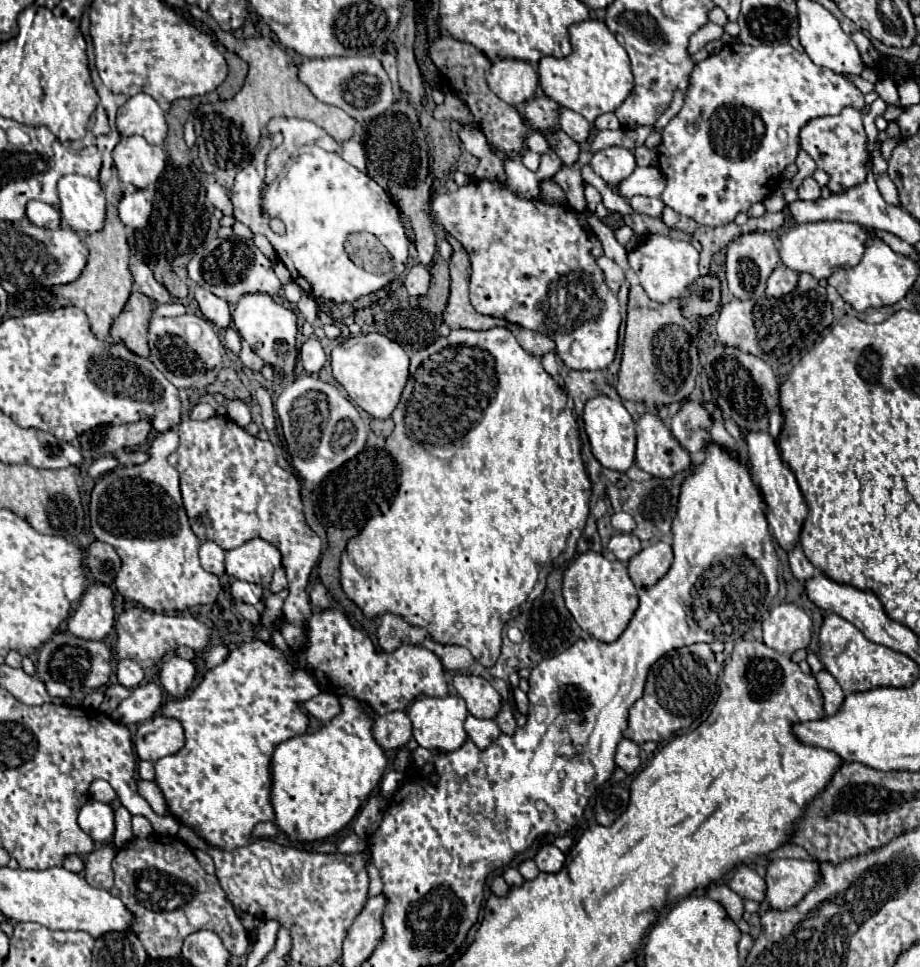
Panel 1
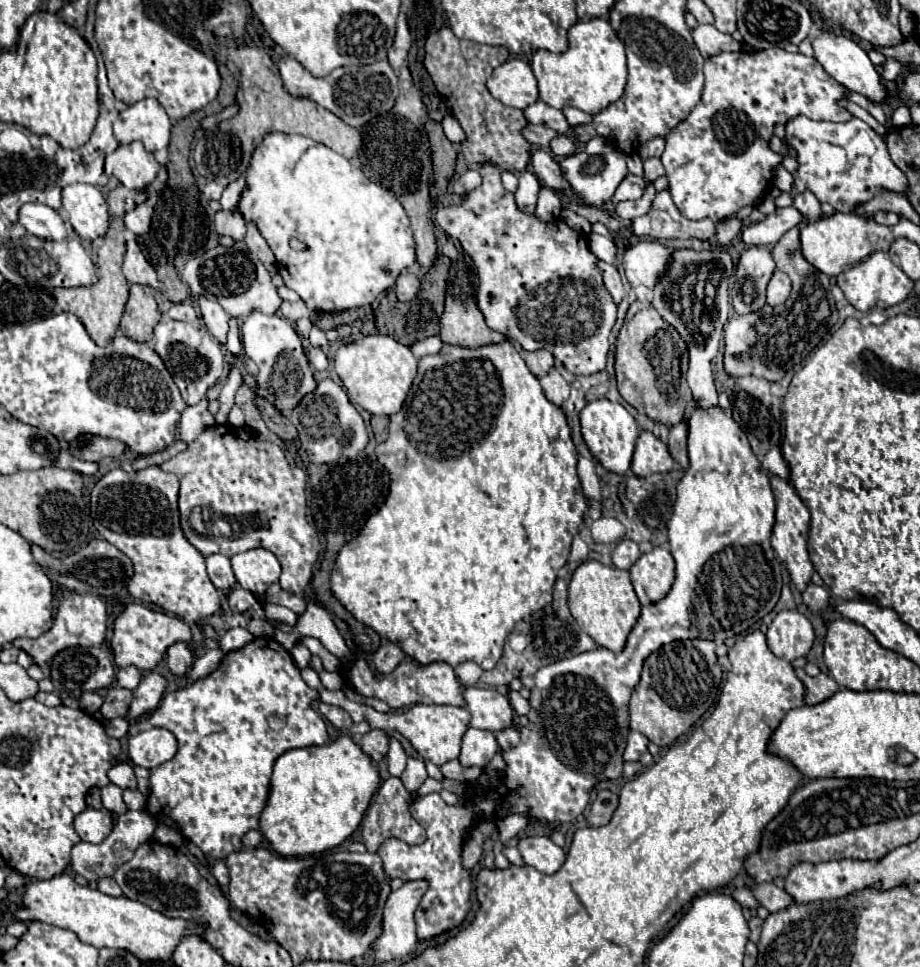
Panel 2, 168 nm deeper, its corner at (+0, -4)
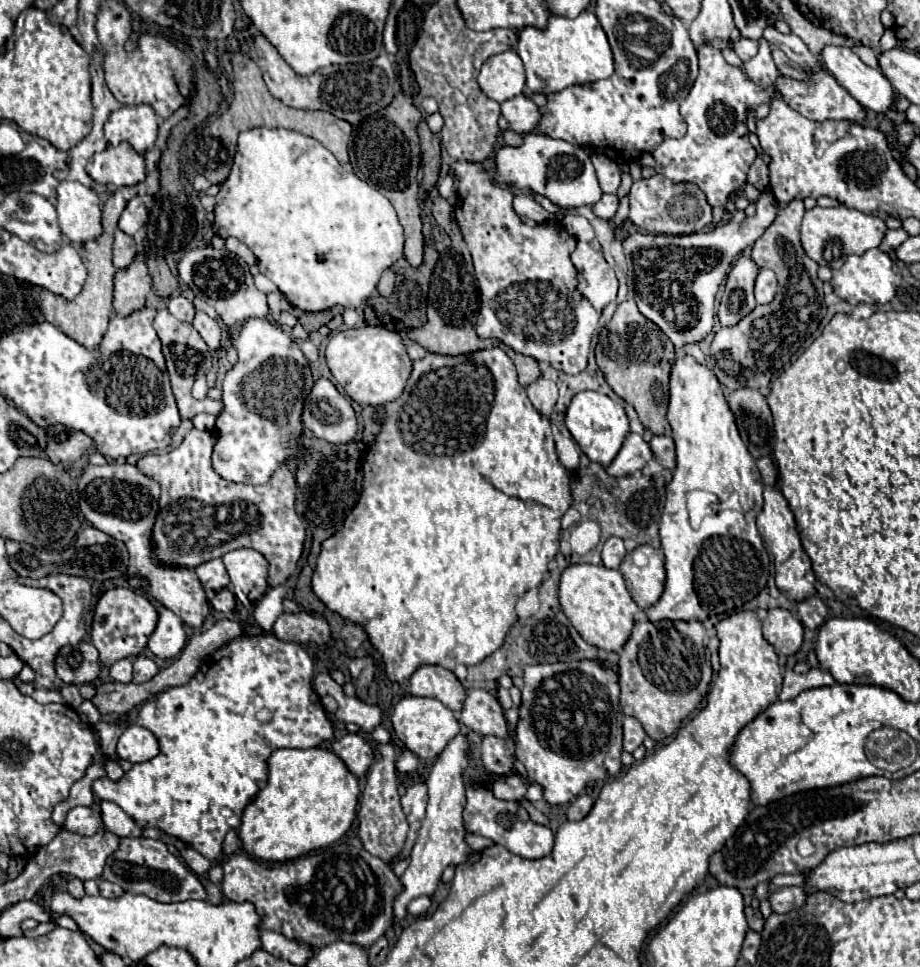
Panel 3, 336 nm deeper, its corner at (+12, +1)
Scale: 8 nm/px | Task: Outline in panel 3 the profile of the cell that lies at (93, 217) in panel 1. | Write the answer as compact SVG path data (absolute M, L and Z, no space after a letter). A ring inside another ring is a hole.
M61 182L57 188L61 232L71 242L95 240L101 234L101 200L79 182Z

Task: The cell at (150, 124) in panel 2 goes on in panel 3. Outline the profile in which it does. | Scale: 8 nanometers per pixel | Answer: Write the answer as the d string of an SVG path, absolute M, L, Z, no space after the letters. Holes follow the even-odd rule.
M123 106L109 116L105 138L111 146L129 142L135 152L145 154L157 140L157 116L149 106Z

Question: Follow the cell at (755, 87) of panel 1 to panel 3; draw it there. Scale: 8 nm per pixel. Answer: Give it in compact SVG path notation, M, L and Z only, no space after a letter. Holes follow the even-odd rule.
M699 46L699 76L681 104L681 114L687 122L687 132L679 140L665 140L655 152L657 174L675 182L693 182L705 194L711 206L723 208L729 192L743 186L747 170L757 158L755 148L747 140L747 108L771 102L775 88L761 88L749 80L739 68L729 66L719 48Z

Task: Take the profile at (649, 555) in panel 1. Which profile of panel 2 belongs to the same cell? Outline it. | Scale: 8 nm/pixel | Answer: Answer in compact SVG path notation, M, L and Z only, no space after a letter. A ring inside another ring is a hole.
M663 547L643 553L629 569L631 583L641 601L655 603L667 595L675 579L675 561Z

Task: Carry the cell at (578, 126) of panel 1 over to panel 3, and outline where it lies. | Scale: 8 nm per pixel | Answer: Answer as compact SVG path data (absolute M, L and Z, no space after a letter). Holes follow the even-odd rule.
M525 94L505 100L501 104L501 114L507 118L509 126L519 134L531 132L539 122L539 108Z

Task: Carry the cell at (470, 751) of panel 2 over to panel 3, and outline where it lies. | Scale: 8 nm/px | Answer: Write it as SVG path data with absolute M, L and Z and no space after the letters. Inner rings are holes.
M457 734L451 744L443 750L439 760L433 764L431 774L427 778L429 788L429 800L427 800L427 816L421 824L419 838L411 850L411 864L401 876L403 892L395 898L393 912L395 920L403 920L407 914L407 904L417 896L431 896L441 880L441 874L447 866L457 866L471 856L471 848L465 844L465 830L461 824L463 814L463 800L465 800L465 788L463 788L463 772L469 766L471 758L471 746L465 736Z

